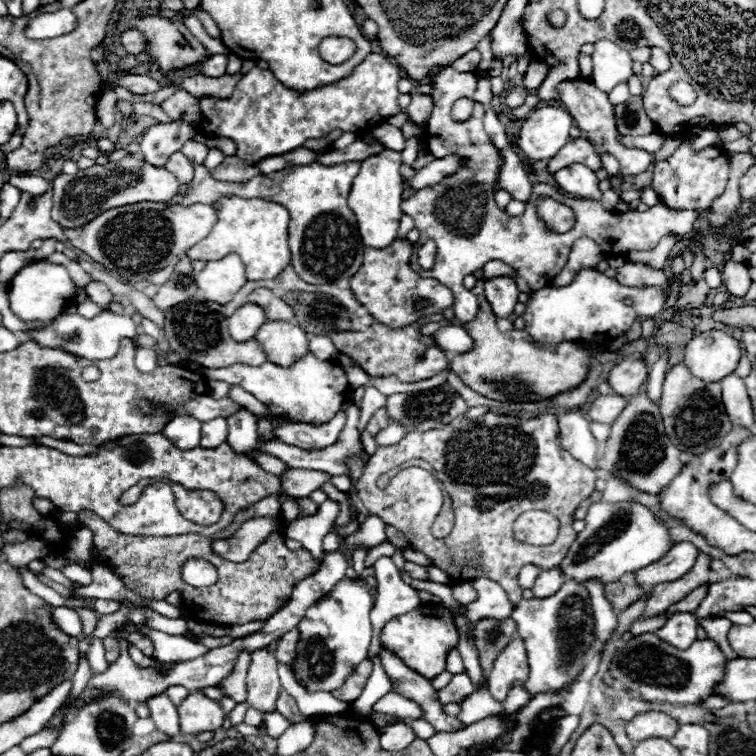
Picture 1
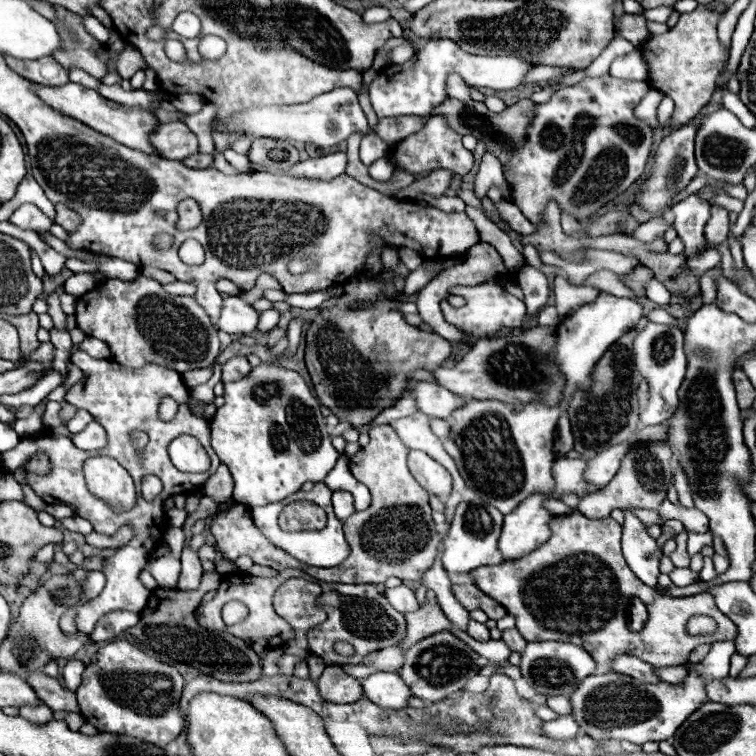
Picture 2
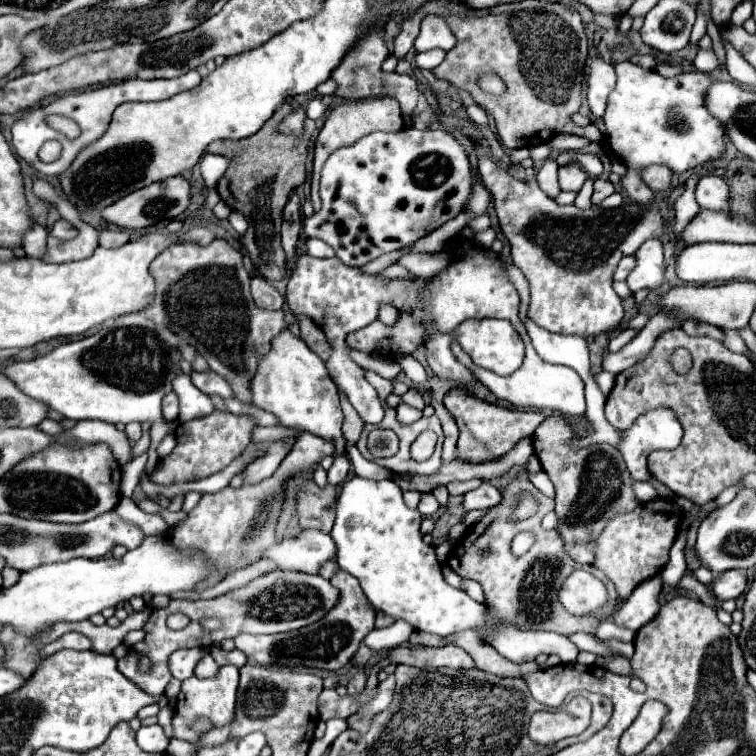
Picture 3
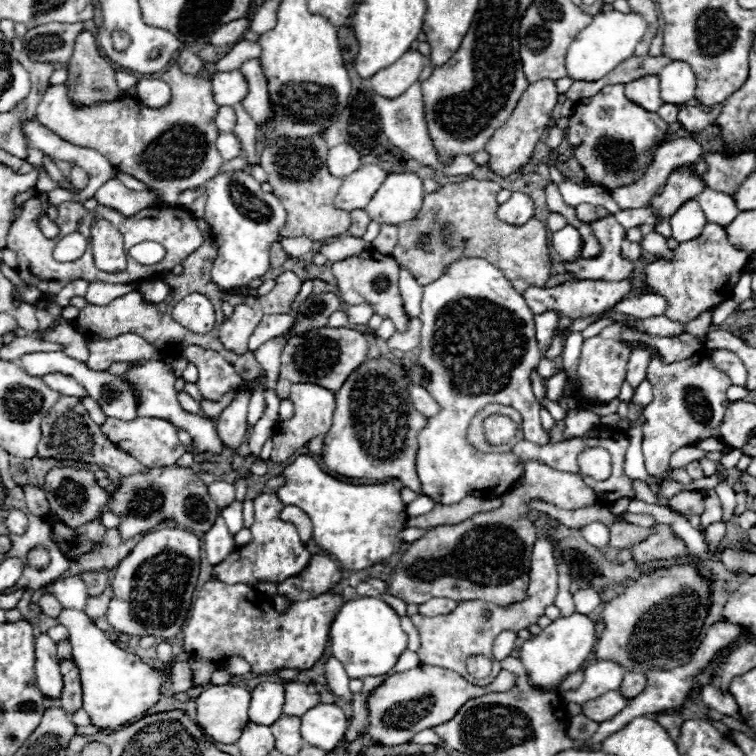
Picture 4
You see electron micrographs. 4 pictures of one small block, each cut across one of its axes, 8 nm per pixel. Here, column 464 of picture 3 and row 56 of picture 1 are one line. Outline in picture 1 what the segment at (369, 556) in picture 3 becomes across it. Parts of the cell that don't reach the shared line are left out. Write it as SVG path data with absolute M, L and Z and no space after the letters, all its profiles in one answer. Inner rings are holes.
M608 40L594 44L592 64L594 64L594 70L592 70L590 82L596 84L596 88L600 88L606 94L620 82L628 82L632 76L630 52L622 50L620 46Z

